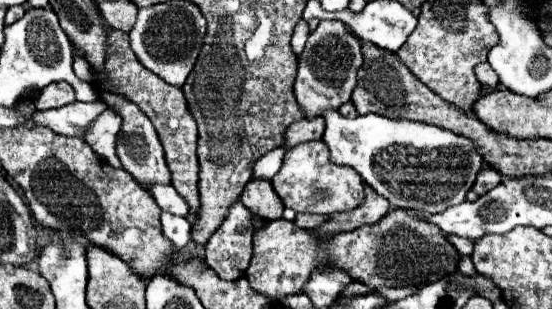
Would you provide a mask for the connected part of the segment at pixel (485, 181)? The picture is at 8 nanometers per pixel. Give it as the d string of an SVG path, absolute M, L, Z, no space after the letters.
M484 165L482 171L478 173L478 177L476 177L472 189L474 189L476 195L482 195L482 193L490 191L492 187L496 187L496 185L500 183L500 179L502 179L502 175L500 175L496 169L490 169L488 165Z

